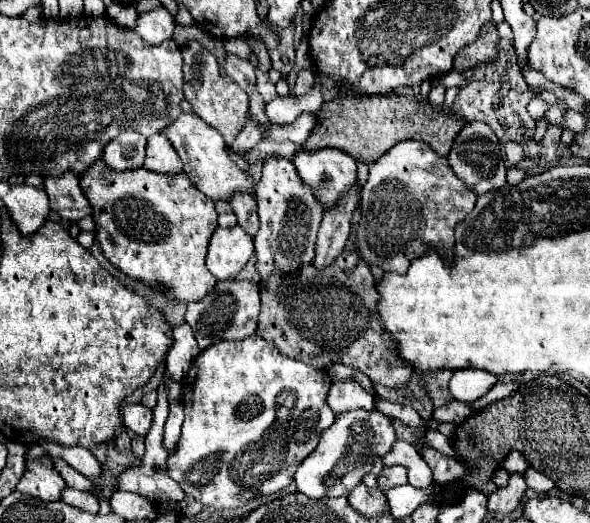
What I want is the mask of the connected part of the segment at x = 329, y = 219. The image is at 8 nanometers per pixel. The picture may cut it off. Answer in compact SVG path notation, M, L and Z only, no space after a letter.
M352 185L350 193L344 197L344 203L330 209L320 225L316 239L316 257L314 267L328 267L346 247L350 235L350 219L358 203L358 185Z

